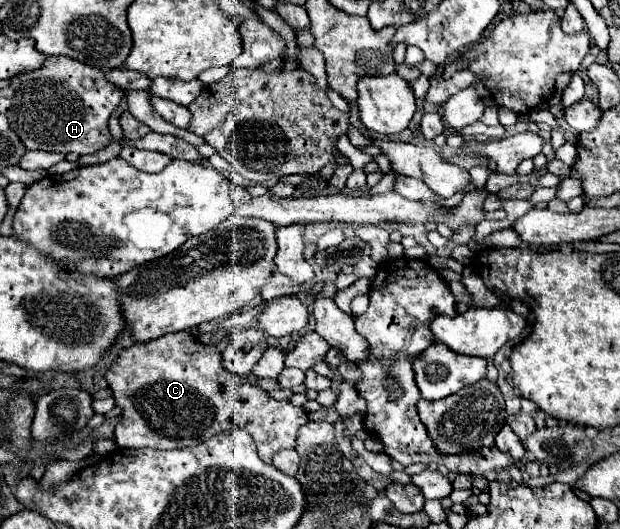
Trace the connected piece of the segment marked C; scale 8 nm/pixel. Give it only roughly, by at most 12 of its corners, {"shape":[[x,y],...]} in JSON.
{"shape":[[189,331],[105,371],[121,449],[189,447],[239,425],[259,457],[309,421],[225,371]]}

